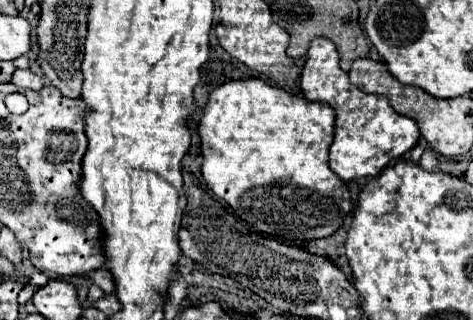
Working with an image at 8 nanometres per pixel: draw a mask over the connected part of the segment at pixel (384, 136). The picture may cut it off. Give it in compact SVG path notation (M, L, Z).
M317 37L311 41L307 61L301 71L301 91L309 101L329 103L335 109L335 139L329 149L329 167L343 179L379 175L393 159L413 149L421 137L417 121L397 115L383 95L365 95L349 83L349 75L339 67L339 51L333 41Z

